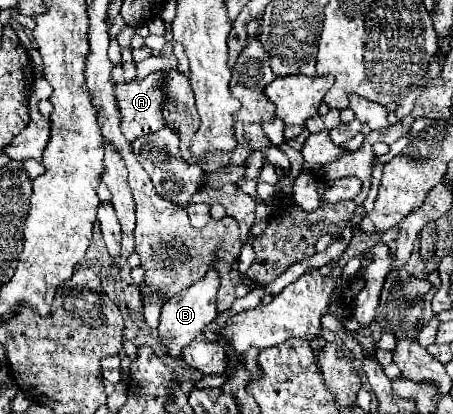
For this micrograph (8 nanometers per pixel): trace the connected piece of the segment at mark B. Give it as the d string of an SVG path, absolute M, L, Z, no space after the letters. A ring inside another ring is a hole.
M208 269L208 273L196 281L196 285L190 285L186 291L174 295L162 309L160 315L160 325L158 325L158 335L160 335L160 343L164 347L168 347L168 353L184 365L184 361L180 361L180 349L184 349L184 345L188 345L188 341L192 341L192 337L200 335L202 329L212 323L218 315L218 307L216 307L216 293L220 287L220 277L216 273L216 269Z

